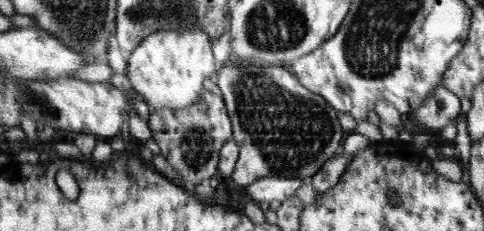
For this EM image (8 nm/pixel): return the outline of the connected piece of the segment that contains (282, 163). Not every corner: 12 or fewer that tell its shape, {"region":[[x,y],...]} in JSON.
{"region":[[226,60],[234,186],[306,180],[342,142],[290,70]]}

